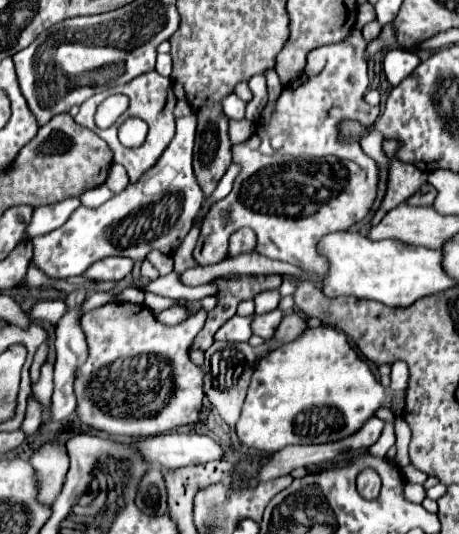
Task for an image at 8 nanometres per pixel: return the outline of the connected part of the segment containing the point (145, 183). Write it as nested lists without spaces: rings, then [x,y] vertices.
[[[196,117],[176,119],[176,135],[160,161],[134,185],[112,197],[96,209],[78,207],[70,219],[56,231],[36,237],[32,265],[48,277],[68,279],[82,275],[94,261],[122,255],[144,261],[148,251],[158,249],[172,255],[192,227],[192,219],[202,207],[204,193],[192,173],[192,143],[196,133]]]

